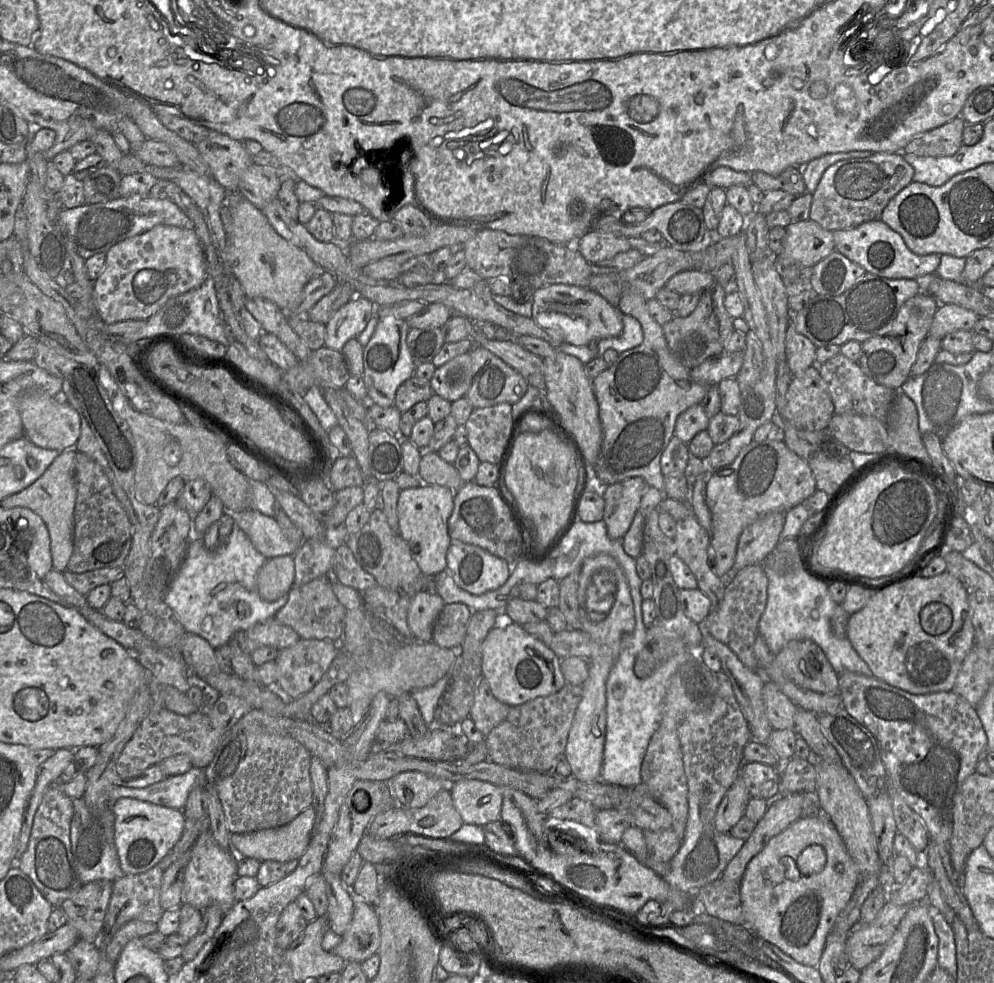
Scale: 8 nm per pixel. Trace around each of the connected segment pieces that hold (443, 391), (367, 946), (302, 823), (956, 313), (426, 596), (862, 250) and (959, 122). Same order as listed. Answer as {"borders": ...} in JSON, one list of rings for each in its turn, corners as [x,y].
{"borders":[[[[470,352],[456,356],[436,368],[429,382],[433,393],[449,402],[465,397],[471,384]]],[[[352,889],[351,897],[353,901],[351,923],[341,936],[341,942],[331,952],[345,961],[362,963],[379,948],[380,925],[373,907]]],[[[312,805],[304,809],[289,823],[277,827],[268,828],[250,833],[232,833],[229,835],[230,849],[239,858],[252,857],[258,860],[276,860],[287,862],[299,859],[306,851],[312,834],[316,828],[316,813]]],[[[940,304],[928,335],[942,339],[957,330],[972,331],[978,319],[975,313],[958,305]]],[[[421,590],[412,597],[407,622],[417,641],[431,641],[434,623],[444,606],[443,599],[433,591]]],[[[879,220],[867,221],[859,226],[833,232],[835,250],[852,262],[863,267],[866,272],[888,279],[918,279],[935,274],[940,263],[940,255],[917,255],[910,251],[902,236]]],[[[956,117],[940,127],[915,137],[901,153],[921,157],[952,156],[963,145],[963,130],[966,124],[962,117]]]]}

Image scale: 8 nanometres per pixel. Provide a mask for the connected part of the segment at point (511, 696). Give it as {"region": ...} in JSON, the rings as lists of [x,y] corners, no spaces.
{"region":[[[508,618],[493,627],[482,644],[482,675],[489,684],[492,694],[500,702],[518,706],[538,697],[546,697],[561,690],[566,681],[560,669],[561,659],[543,642],[527,633],[521,625]]]}

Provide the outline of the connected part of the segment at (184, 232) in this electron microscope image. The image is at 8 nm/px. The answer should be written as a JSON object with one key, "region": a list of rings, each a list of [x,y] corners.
{"region":[[[158,224],[106,252],[104,269],[93,282],[95,314],[105,324],[146,320],[169,299],[199,287],[207,277],[204,252],[195,230]]]}

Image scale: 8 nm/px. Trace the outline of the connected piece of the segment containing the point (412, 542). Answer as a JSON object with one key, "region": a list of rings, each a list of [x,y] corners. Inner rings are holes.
{"region":[[[422,484],[399,492],[397,514],[399,534],[410,548],[412,558],[425,577],[433,577],[447,568],[447,551],[451,544],[448,520],[454,507],[455,492],[447,487]]]}

